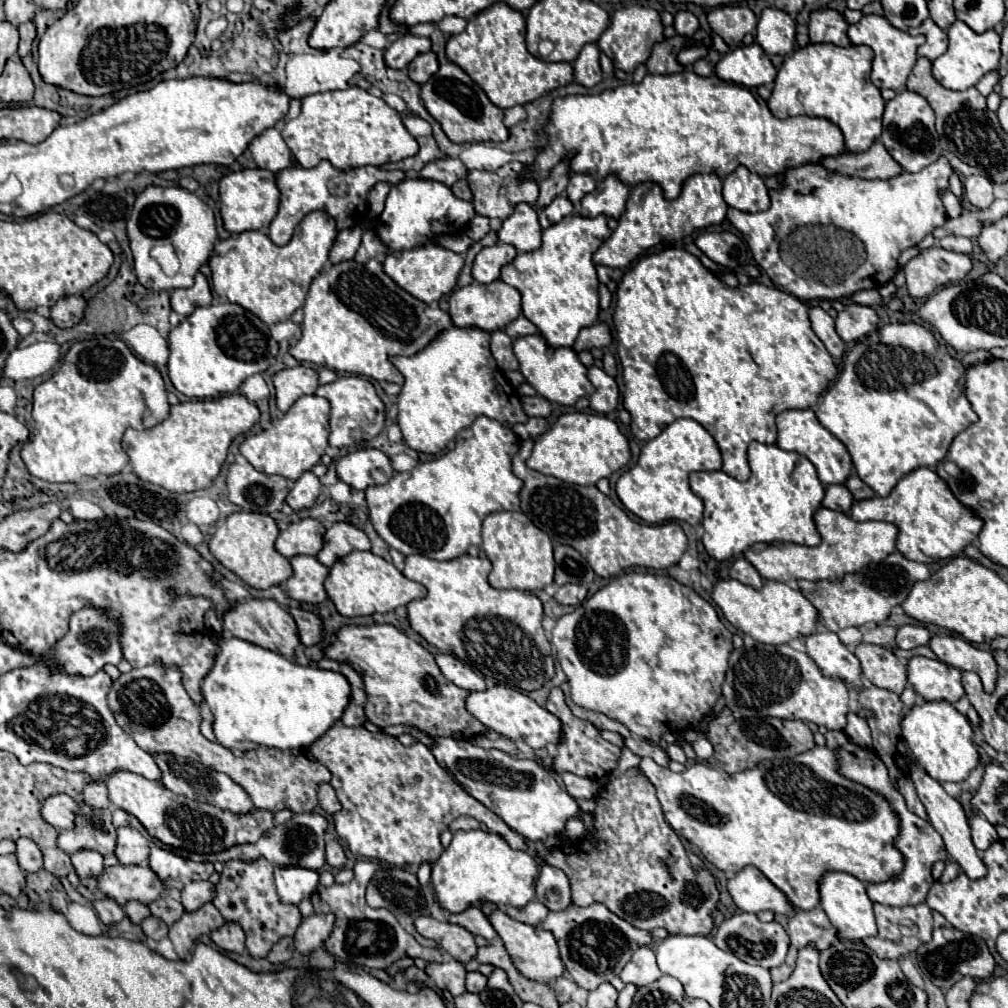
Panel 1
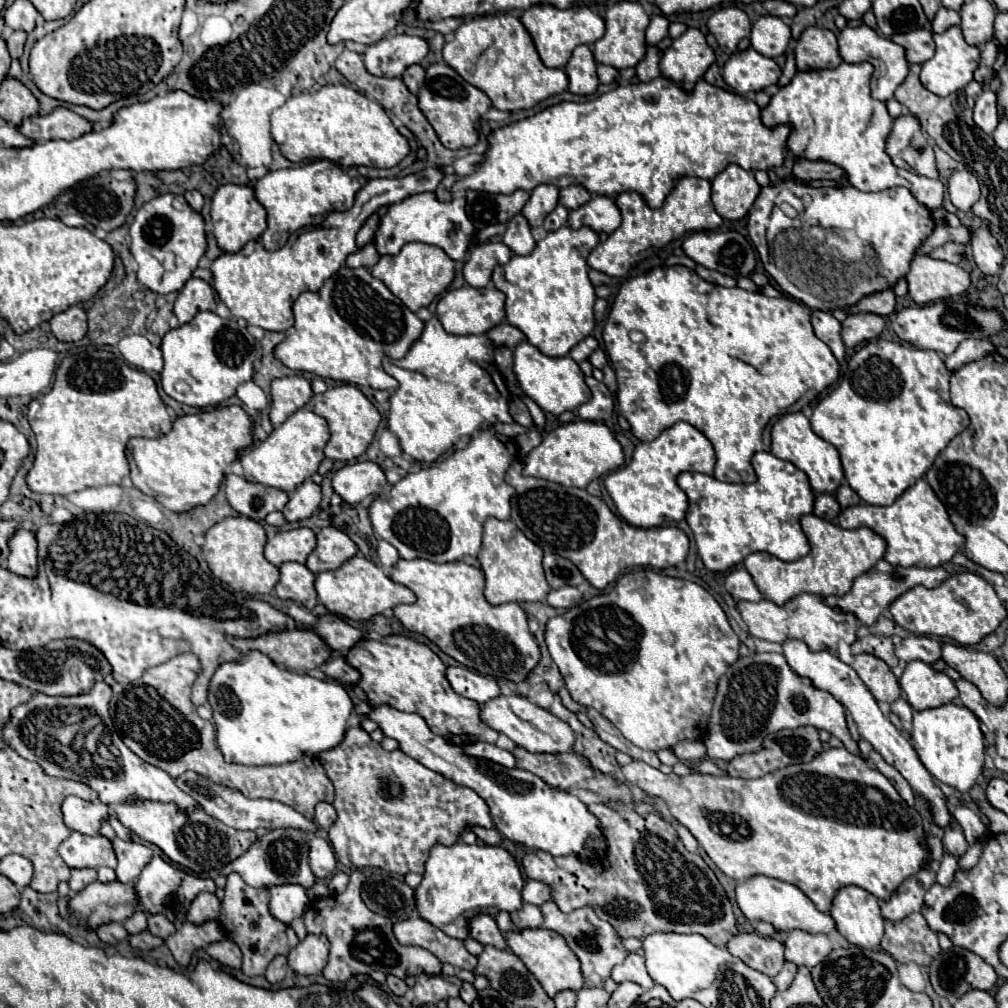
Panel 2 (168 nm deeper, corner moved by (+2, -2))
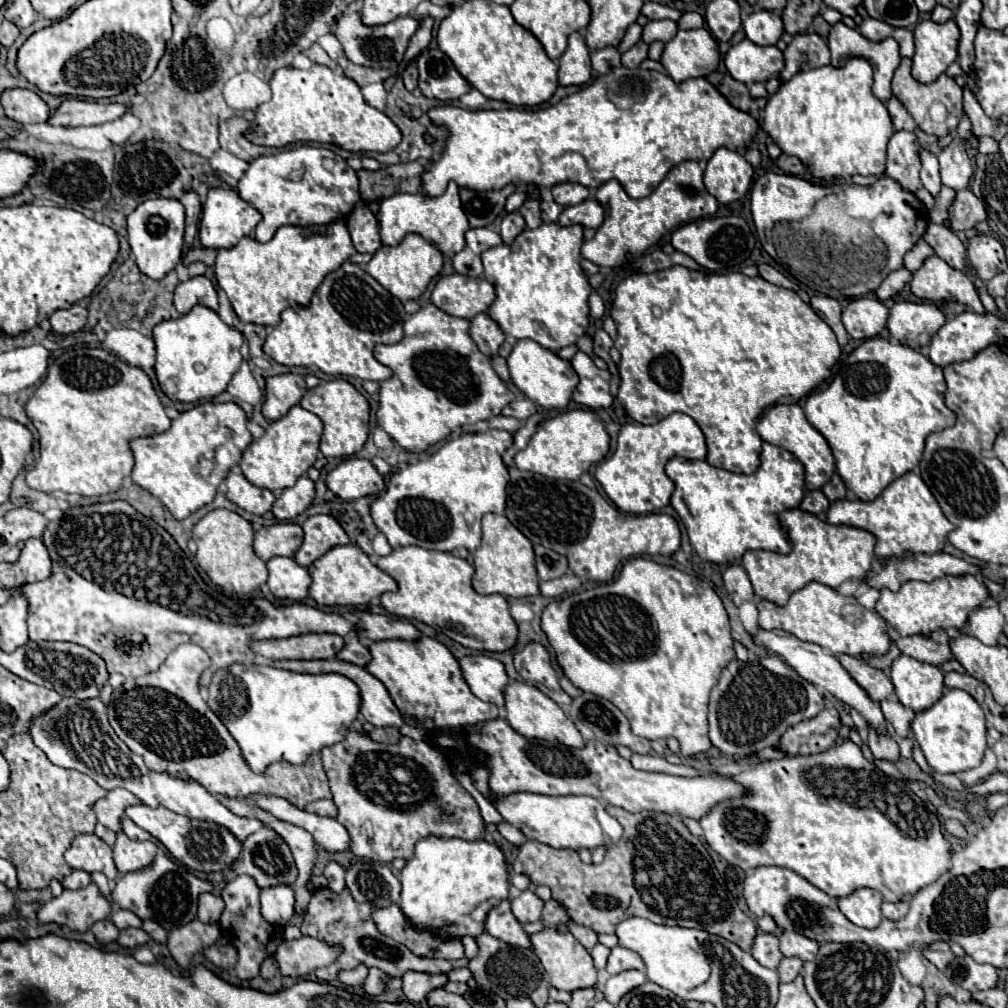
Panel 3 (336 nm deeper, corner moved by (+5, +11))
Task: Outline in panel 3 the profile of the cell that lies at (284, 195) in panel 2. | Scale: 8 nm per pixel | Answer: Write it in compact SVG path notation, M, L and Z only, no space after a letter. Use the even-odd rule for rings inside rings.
M300 146L296 150L252 160L250 168L238 182L238 194L262 214L254 238L258 242L268 242L284 224L318 226L334 222L336 218L346 218L360 200L358 186L358 174L344 158L328 148Z

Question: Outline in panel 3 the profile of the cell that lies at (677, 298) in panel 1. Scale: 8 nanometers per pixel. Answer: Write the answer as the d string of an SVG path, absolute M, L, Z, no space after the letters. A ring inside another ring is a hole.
M672 266L668 270L660 270L660 272L652 272L652 274L634 272L634 274L622 278L622 282L616 286L612 308L610 308L610 316L616 322L616 330L618 330L618 338L616 338L614 346L622 354L622 360L618 364L618 372L620 372L620 378L622 378L620 380L618 400L624 406L624 410L628 412L628 416L634 418L640 424L656 424L658 420L670 416L672 412L688 414L690 418L696 420L696 424L702 428L702 432L706 436L706 446L708 446L706 462L716 466L716 468L724 468L724 470L738 472L738 474L752 474L760 466L760 458L758 456L760 456L762 438L758 436L758 430L756 430L758 416L768 406L774 406L774 404L778 404L782 400L798 402L800 398L804 398L808 392L812 392L820 382L824 382L830 376L832 366L840 358L840 346L836 342L834 332L830 330L830 326L824 320L820 320L816 316L816 312L810 308L810 304L806 304L792 290L786 290L786 288L780 288L776 284L770 284L760 276L748 278L742 272L728 272L728 274L692 272L692 270L684 268L684 266ZM654 306L660 308L660 316L658 318L654 318L654 314L652 314Z

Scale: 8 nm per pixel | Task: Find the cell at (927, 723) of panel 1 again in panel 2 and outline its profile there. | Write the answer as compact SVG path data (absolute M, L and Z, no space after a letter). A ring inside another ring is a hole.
M947 703L947 705L925 709L925 711L915 711L911 739L913 739L913 749L917 751L921 763L935 779L963 793L975 785L975 779L983 771L985 745L983 745L979 719L973 711L957 703Z

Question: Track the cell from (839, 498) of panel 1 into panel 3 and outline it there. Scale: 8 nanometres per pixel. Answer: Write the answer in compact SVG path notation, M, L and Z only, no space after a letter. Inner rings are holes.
M808 490L804 494L802 504L800 504L800 508L804 512L810 512L810 514L826 514L828 506L830 506L830 502L828 502L828 498L824 496L822 490Z

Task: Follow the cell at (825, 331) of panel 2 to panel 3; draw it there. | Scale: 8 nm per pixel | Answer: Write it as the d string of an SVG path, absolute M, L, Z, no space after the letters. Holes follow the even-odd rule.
M816 294L816 296L810 298L810 306L834 330L834 334L838 338L838 344L846 346L848 340L850 340L850 336L848 336L848 332L842 326L842 320L840 320L842 306L838 304L838 300L834 300L830 296L824 296L824 294Z

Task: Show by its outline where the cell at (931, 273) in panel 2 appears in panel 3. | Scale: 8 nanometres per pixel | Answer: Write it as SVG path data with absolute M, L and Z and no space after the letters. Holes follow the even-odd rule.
M936 254L926 258L924 264L914 272L910 288L912 294L918 298L958 300L970 306L974 312L986 314L970 276L958 268L952 268L946 260L942 260Z

